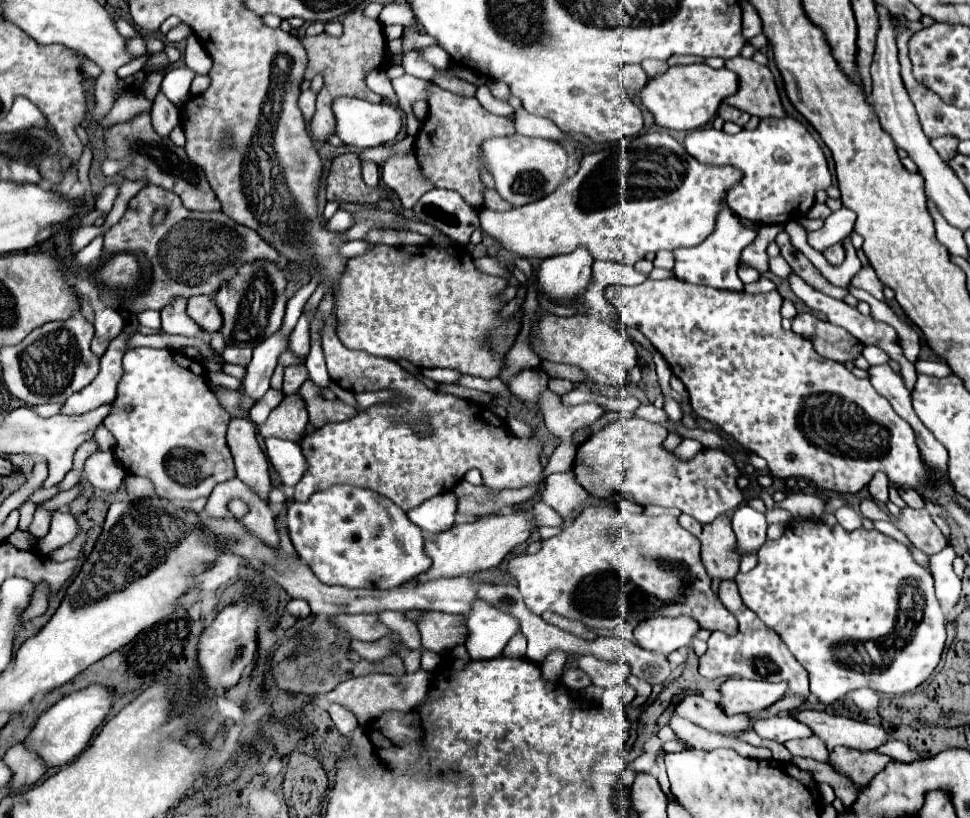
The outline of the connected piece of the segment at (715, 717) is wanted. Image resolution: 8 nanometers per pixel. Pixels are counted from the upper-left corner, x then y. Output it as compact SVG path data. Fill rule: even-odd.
M686 694L676 708L676 714L708 732L736 734L752 730L752 718L748 714L728 716L716 702L710 702L700 694Z

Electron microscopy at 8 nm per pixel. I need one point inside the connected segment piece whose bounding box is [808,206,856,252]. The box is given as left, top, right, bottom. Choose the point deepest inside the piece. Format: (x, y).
(839, 224)

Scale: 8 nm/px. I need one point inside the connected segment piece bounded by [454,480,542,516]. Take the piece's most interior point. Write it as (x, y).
(478, 500)

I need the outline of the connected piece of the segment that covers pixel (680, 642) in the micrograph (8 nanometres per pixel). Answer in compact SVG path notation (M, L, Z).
M656 616L636 626L634 638L646 650L670 654L688 646L698 630L700 626L690 616Z

